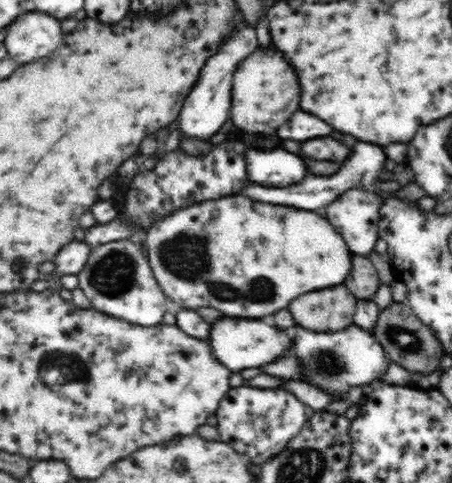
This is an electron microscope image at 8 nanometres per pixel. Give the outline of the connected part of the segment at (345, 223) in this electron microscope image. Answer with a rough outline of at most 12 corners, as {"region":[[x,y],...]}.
{"region":[[349,187],[322,213],[352,253],[380,239],[383,196]]}

